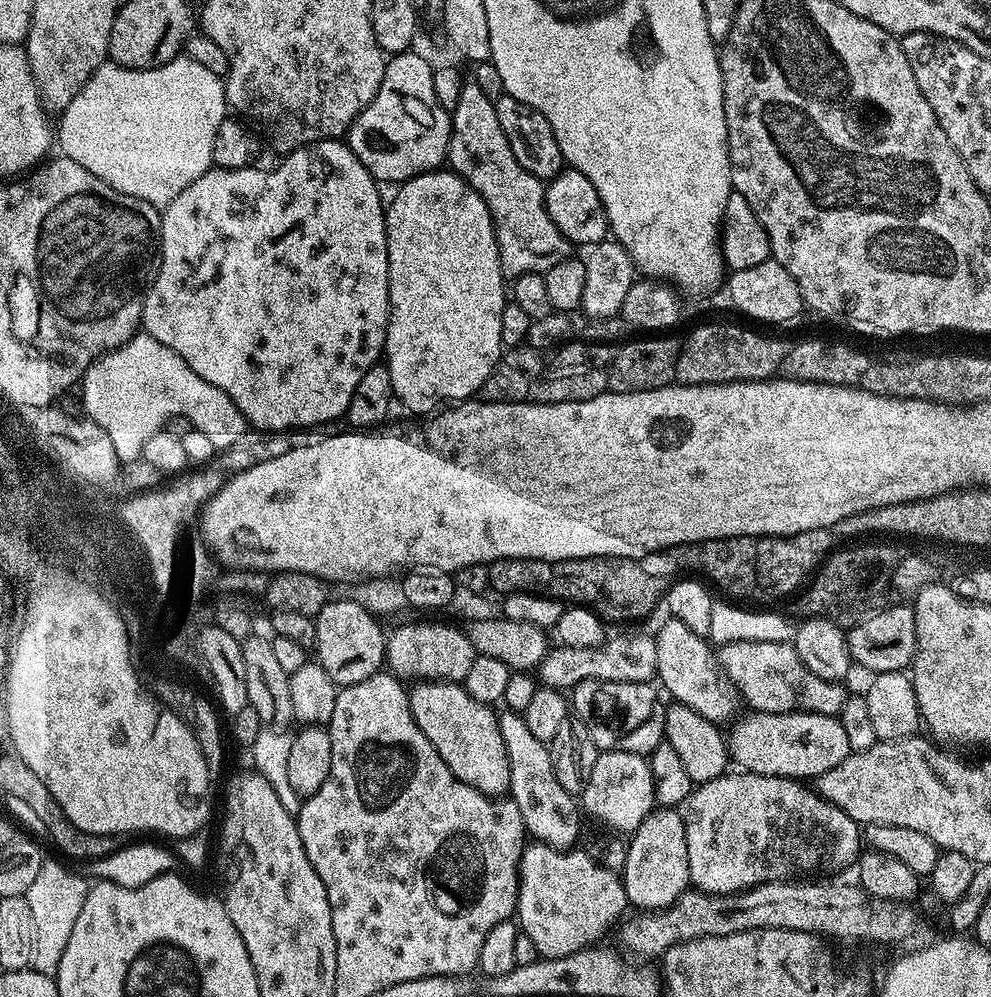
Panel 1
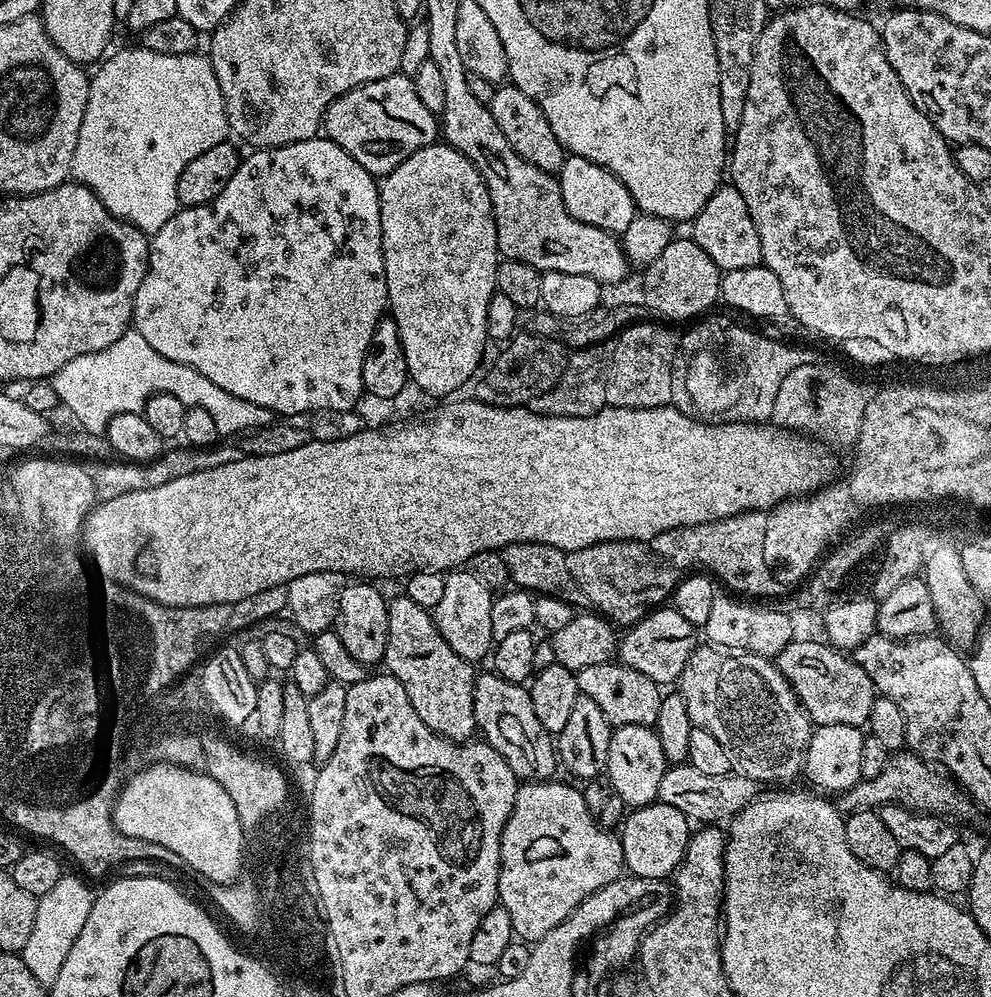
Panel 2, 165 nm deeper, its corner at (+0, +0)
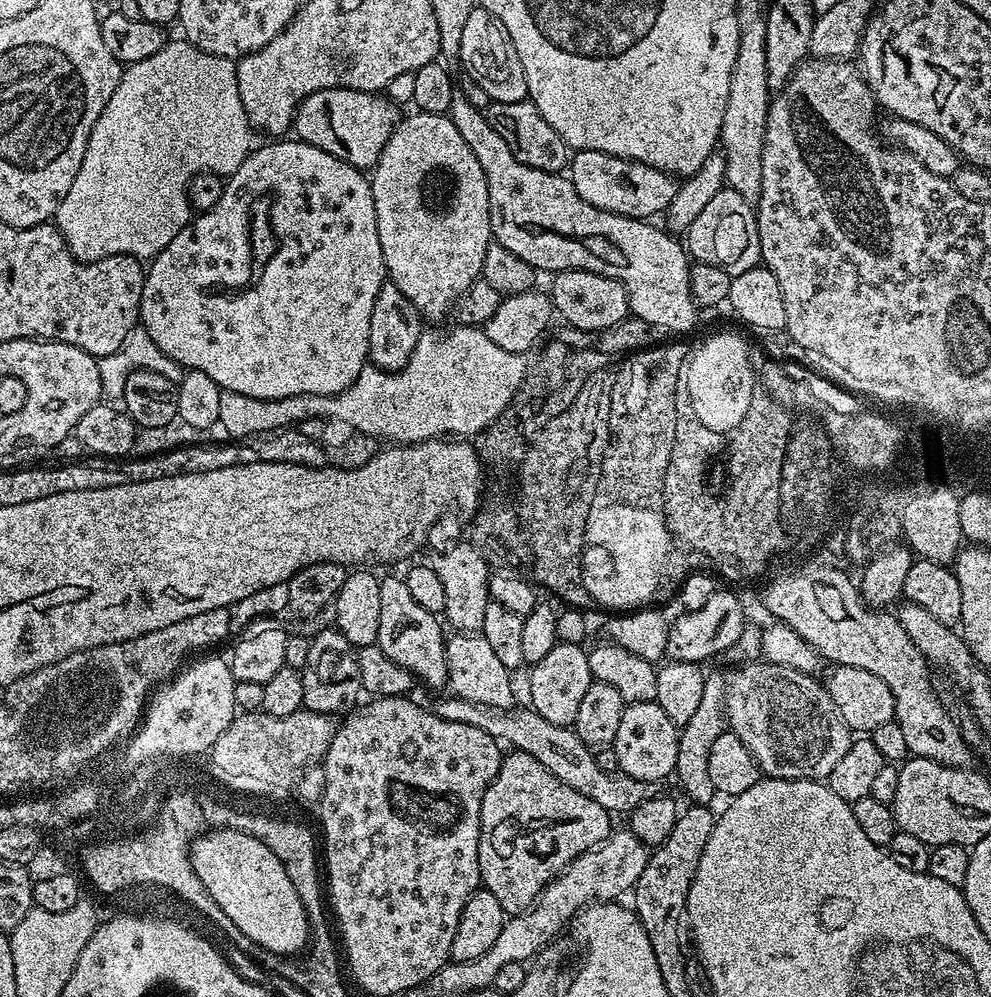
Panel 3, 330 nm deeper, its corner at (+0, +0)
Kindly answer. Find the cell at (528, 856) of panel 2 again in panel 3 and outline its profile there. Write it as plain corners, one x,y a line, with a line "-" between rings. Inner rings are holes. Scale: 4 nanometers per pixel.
509,751
500,761
500,773
492,779
484,791
480,815
480,841
478,842
478,866
481,885
504,907
505,913
525,912
536,903
541,890
555,876
566,870
574,858
586,850
597,848
614,831
613,817
598,802
570,790
566,782
558,782
538,758
525,752

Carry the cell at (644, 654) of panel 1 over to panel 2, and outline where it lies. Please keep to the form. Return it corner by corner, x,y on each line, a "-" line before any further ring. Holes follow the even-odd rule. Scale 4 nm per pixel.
660,606
647,613
643,619
631,625
627,632
618,648
619,659
627,668
638,670
638,674
646,674
661,686
675,685
679,681
698,645
697,625
682,618
682,614
678,614
678,610
671,606

